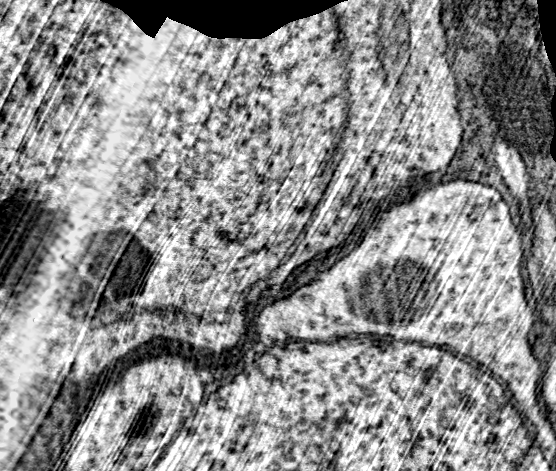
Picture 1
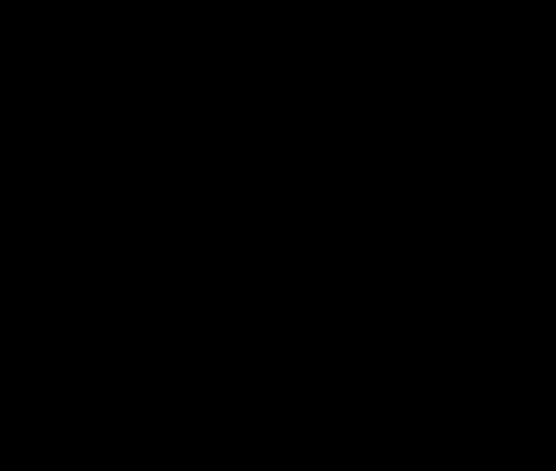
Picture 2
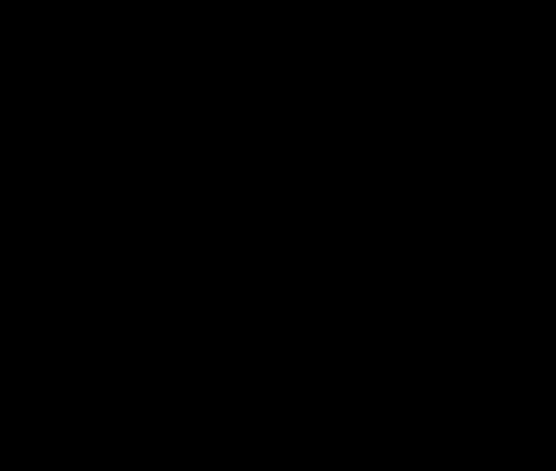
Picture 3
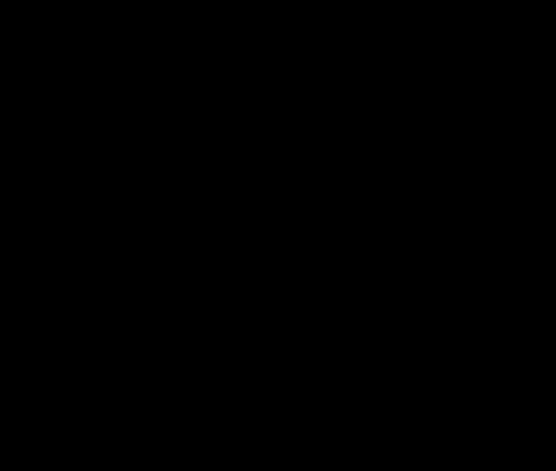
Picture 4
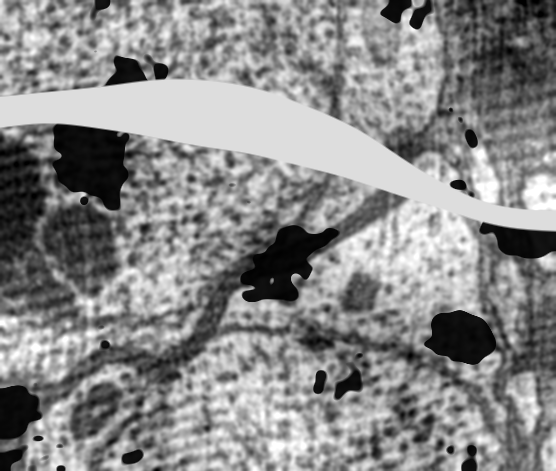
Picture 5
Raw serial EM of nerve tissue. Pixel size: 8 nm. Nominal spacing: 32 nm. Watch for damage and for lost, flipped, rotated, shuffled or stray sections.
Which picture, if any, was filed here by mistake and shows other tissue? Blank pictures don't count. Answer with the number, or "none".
none

